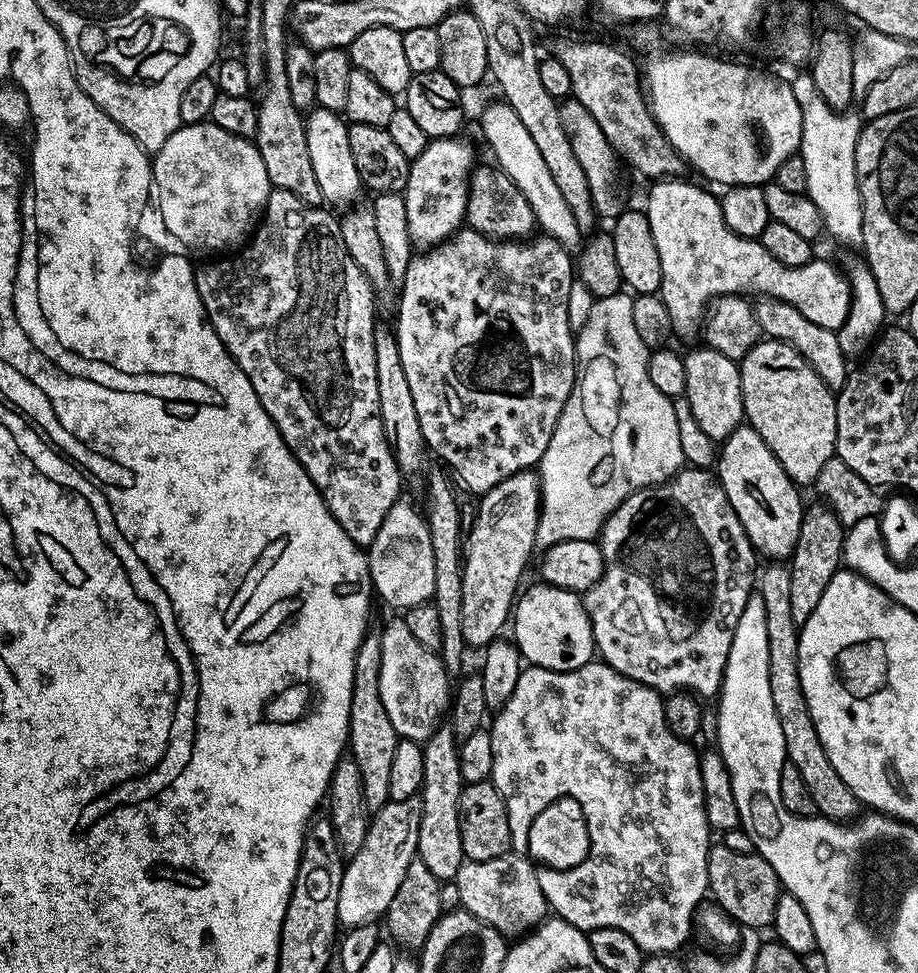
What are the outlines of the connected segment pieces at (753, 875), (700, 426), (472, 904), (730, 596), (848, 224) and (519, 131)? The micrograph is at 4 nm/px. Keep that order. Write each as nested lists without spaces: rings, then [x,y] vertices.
[[[716,842],[708,849],[706,874],[711,899],[723,912],[730,914],[737,924],[757,930],[771,929],[774,906],[778,906],[782,889],[778,874],[774,874],[774,866],[770,866],[766,858],[762,858],[755,851],[738,854],[738,850],[730,850],[730,846]]]
[[[699,347],[684,356],[686,390],[683,399],[688,400],[688,408],[692,411],[692,420],[697,430],[708,440],[723,442],[745,423],[740,366],[737,361],[726,358],[726,354],[718,354],[718,350]]]
[[[509,854],[490,858],[490,862],[465,860],[455,882],[461,895],[463,911],[474,914],[482,922],[494,926],[505,938],[523,938],[540,927],[550,909],[538,886],[536,868],[527,855]]]
[[[685,466],[666,482],[638,490],[630,494],[630,498],[623,500],[608,516],[608,521],[601,528],[598,537],[600,552],[604,555],[604,573],[600,575],[600,581],[582,596],[588,609],[588,616],[592,619],[592,643],[599,659],[614,670],[618,670],[618,674],[642,682],[661,694],[686,691],[697,698],[719,697],[720,682],[726,670],[726,658],[730,654],[730,642],[734,642],[734,626],[738,626],[738,618],[742,618],[746,602],[754,595],[757,553],[750,538],[746,538],[746,530],[742,530],[742,522],[738,522],[738,514],[734,514],[734,506],[730,506],[730,498],[726,498],[724,487],[720,485],[719,479],[709,472]]]
[[[804,74],[791,81],[794,98],[802,110],[802,138],[798,155],[806,162],[806,193],[818,206],[827,235],[844,244],[862,245],[862,202],[856,181],[856,143],[862,117],[856,110],[837,110],[818,94],[814,78]]]
[[[503,102],[490,105],[480,116],[480,128],[484,131],[489,150],[496,155],[495,163],[512,179],[514,186],[526,194],[526,202],[530,202],[534,210],[539,231],[561,242],[579,241],[582,234],[578,230],[578,222],[574,222],[574,214],[570,214],[570,206],[566,206],[558,185],[554,178],[550,178],[550,170],[546,170],[546,162],[542,162],[542,153],[538,146],[534,146],[534,138],[530,138],[526,126],[522,126],[511,106]]]

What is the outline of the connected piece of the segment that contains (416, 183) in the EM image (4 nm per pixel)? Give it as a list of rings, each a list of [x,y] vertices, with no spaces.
[[[429,139],[426,150],[422,150],[422,154],[408,165],[408,181],[402,195],[406,202],[410,238],[417,249],[427,250],[444,243],[465,223],[468,178],[477,160],[471,146],[460,139]]]

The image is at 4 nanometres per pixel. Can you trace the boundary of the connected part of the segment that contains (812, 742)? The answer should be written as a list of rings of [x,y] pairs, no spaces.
[[[768,562],[758,572],[758,595],[762,598],[762,606],[766,606],[766,642],[770,646],[770,698],[774,702],[774,710],[778,714],[775,727],[780,731],[780,740],[784,743],[787,763],[798,766],[810,795],[814,798],[817,813],[828,820],[852,822],[861,815],[860,800],[842,782],[838,770],[830,758],[826,758],[826,750],[818,738],[818,730],[814,726],[814,718],[810,718],[810,710],[806,706],[806,694],[802,694],[802,678],[798,674],[798,650],[800,649],[800,630],[794,622],[790,610],[790,570],[784,562]]]

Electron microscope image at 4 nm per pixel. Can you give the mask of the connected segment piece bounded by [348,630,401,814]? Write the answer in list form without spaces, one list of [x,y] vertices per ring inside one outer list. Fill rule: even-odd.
[[[370,630],[362,638],[358,646],[358,654],[354,658],[354,682],[350,694],[350,722],[348,723],[348,748],[350,758],[358,762],[358,770],[362,770],[362,794],[366,798],[369,813],[376,813],[389,801],[390,794],[390,766],[394,763],[394,750],[398,750],[400,736],[394,730],[386,709],[382,706],[379,693],[379,671],[382,663],[382,636],[379,631]]]

